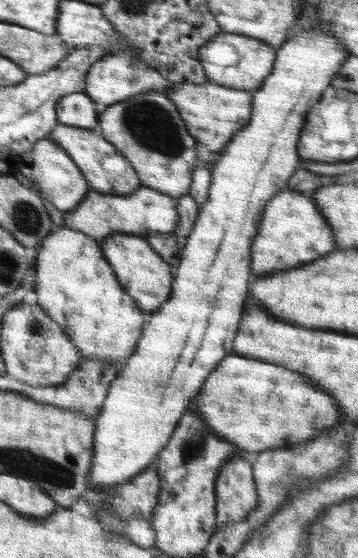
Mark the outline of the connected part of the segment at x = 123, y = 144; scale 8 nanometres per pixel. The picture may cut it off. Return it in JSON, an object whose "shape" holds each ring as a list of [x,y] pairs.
{"shape":[[[145,92],[145,94],[135,94],[133,97],[125,98],[124,101],[109,105],[102,113],[99,113],[99,123],[97,131],[104,135],[109,142],[116,146],[117,150],[129,159],[143,187],[159,190],[163,194],[172,196],[175,200],[188,195],[192,184],[192,176],[199,165],[197,159],[197,139],[189,135],[185,121],[181,120],[181,115],[177,111],[177,105],[163,92]]]}

